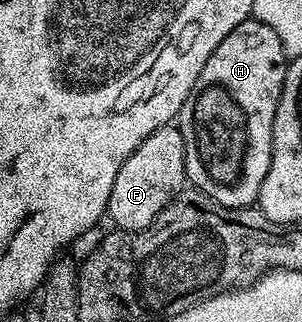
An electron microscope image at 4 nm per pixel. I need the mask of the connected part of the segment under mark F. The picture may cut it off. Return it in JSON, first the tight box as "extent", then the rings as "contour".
{"extent":[106,124,187,232],"contour":[[[166,124],[160,130],[148,134],[140,146],[120,166],[116,182],[112,182],[112,194],[108,198],[106,216],[115,229],[139,232],[148,226],[187,187],[186,151],[182,131],[174,124]]]}

